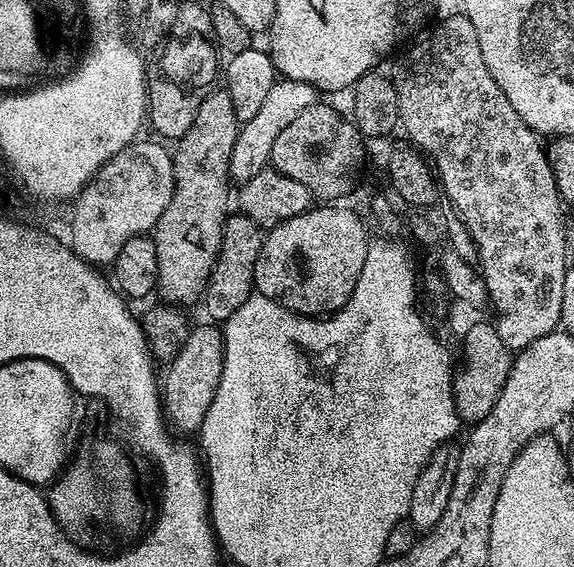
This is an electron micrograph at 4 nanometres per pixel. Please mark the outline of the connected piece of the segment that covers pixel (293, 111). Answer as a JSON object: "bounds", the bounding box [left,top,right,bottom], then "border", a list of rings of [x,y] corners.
{"bounds":[230,79,318,182],"border":[[[277,79],[276,83],[270,86],[266,99],[262,102],[262,107],[258,109],[258,114],[254,114],[254,118],[243,121],[239,125],[230,161],[231,179],[243,182],[254,178],[254,174],[269,167],[274,141],[277,140],[278,134],[282,134],[282,130],[286,130],[286,126],[290,126],[290,122],[294,122],[294,118],[298,118],[298,114],[302,114],[302,110],[317,103],[318,90],[314,86],[297,80]]]}

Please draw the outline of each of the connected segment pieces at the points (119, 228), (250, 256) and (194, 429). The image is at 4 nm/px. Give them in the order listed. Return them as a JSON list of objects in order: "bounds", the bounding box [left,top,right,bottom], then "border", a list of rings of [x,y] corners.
[{"bounds":[70,139,176,266],"border":[[[144,139],[127,144],[118,154],[114,154],[114,158],[105,162],[71,205],[70,247],[87,264],[111,266],[122,246],[126,246],[130,238],[151,233],[166,206],[170,206],[170,198],[176,188],[172,152],[164,149],[165,145],[155,139]]]},{"bounds":[202,214,265,321],"border":[[[232,214],[225,219],[220,253],[214,262],[202,297],[202,305],[204,304],[205,310],[208,311],[209,321],[228,320],[230,314],[234,314],[234,310],[238,310],[238,306],[242,306],[242,302],[246,302],[246,298],[254,294],[254,266],[264,245],[264,237],[265,233],[260,225],[246,215]]]},{"bounds":[162,322,224,433],"border":[[[204,322],[201,328],[193,327],[178,350],[178,354],[172,357],[167,365],[168,373],[165,376],[163,373],[162,376],[164,414],[167,423],[177,433],[199,433],[206,418],[206,410],[210,410],[210,402],[214,402],[223,365],[224,338],[221,329],[208,322]]]}]

